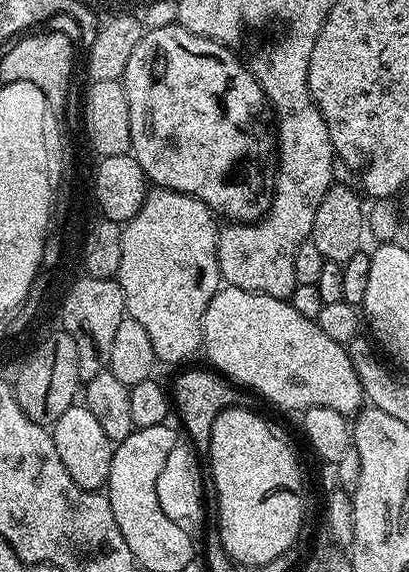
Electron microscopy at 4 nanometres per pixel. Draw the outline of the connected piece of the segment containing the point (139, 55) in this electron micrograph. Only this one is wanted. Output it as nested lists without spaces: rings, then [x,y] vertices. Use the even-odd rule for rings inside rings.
[[[178,23],[147,29],[143,38],[137,43],[132,57],[129,58],[129,67],[125,67],[121,80],[129,99],[130,154],[137,159],[137,163],[141,163],[141,171],[147,176],[148,182],[161,189],[172,189],[181,191],[185,195],[193,195],[197,199],[201,199],[201,203],[208,205],[212,213],[220,218],[227,217],[223,219],[228,222],[250,223],[258,221],[271,206],[272,190],[268,186],[267,189],[263,186],[263,173],[259,169],[267,169],[270,165],[272,168],[277,157],[277,141],[273,136],[272,126],[271,129],[267,126],[267,117],[269,121],[267,96],[263,93],[263,88],[259,86],[259,81],[255,78],[254,73],[235,52],[234,48],[222,45],[219,41],[201,35],[193,35],[193,31],[181,27]]]

